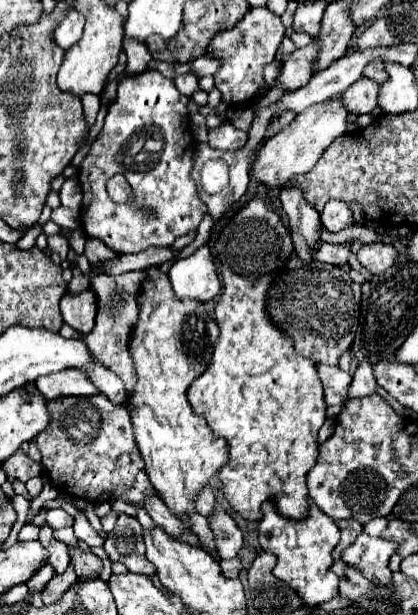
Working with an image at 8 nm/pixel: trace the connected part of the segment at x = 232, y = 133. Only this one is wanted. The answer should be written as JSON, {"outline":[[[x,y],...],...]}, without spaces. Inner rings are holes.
{"outline":[[[228,121],[222,123],[216,129],[208,131],[208,145],[212,149],[222,149],[222,151],[238,151],[246,145],[248,141],[248,133],[238,131],[236,127],[232,127]]]}

